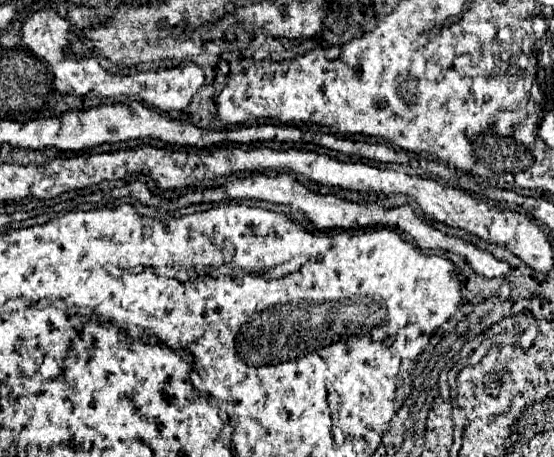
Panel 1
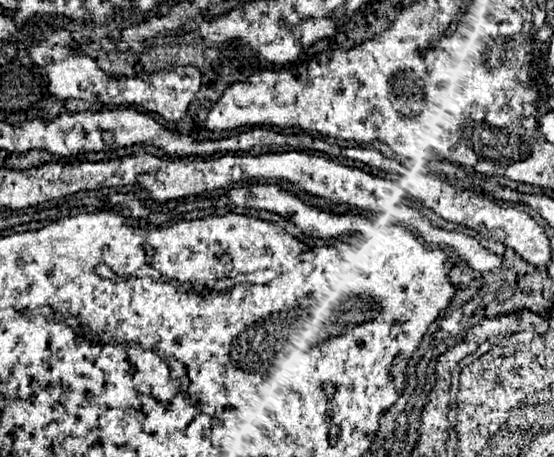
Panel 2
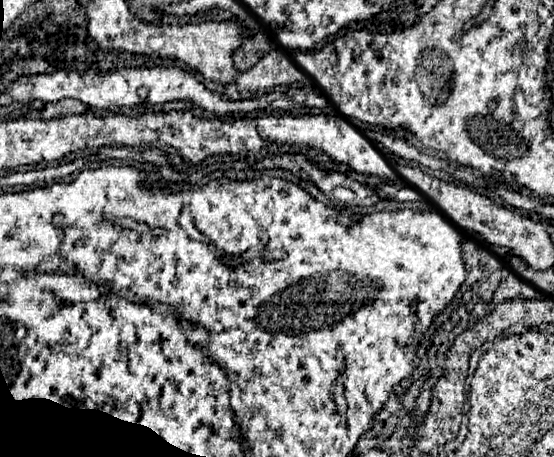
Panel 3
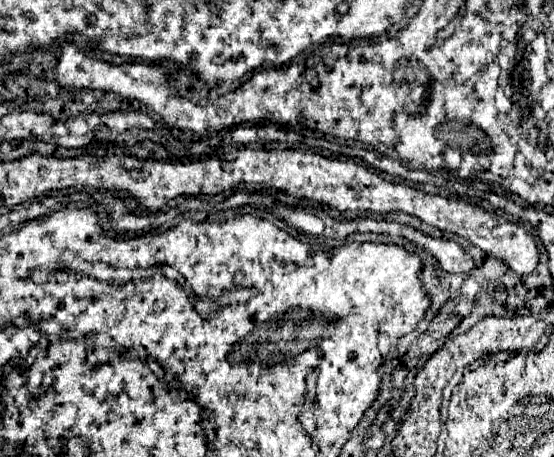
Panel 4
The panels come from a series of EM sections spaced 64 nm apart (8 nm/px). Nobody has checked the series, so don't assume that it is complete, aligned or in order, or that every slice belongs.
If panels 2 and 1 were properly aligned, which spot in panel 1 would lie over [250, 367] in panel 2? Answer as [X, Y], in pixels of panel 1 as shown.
[253, 361]

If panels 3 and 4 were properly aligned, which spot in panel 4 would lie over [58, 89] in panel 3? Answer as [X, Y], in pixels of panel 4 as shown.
[24, 132]

